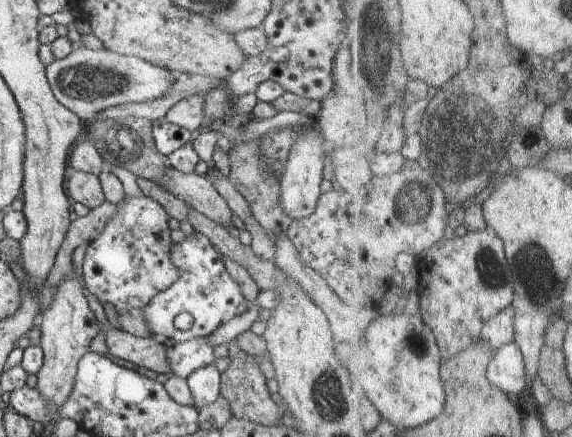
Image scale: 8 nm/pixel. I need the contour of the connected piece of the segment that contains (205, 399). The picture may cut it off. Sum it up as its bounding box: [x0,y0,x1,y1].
[186,363,220,409]

